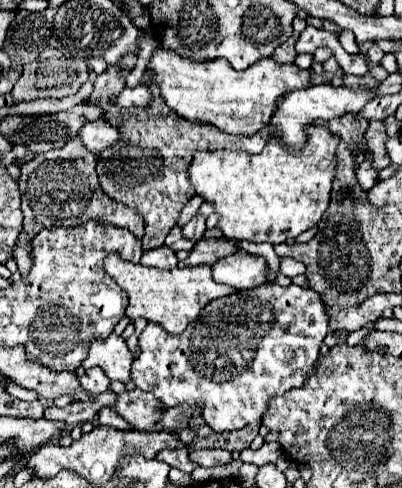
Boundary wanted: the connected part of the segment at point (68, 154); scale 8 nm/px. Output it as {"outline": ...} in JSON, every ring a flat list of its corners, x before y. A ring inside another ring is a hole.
{"outline":[[75,138,67,142,65,148,37,154,35,158,21,166,21,178,17,184,21,192,21,210,25,220,23,232,19,236,19,246,29,246,29,238,39,234,43,228,53,226,69,228,83,224,87,220,99,220,103,224,127,228,135,236,143,236,141,216,103,194,95,174,95,164,97,156,89,152,79,138]]}

